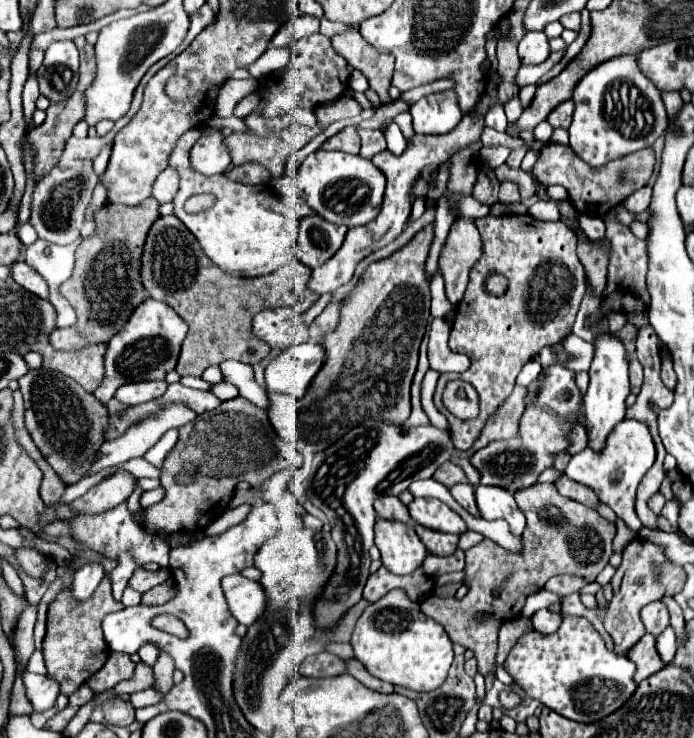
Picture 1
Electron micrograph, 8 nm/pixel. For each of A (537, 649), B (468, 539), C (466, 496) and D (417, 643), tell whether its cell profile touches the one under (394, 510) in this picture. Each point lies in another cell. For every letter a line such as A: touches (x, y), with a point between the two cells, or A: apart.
A: apart
B: apart
C: apart
D: apart

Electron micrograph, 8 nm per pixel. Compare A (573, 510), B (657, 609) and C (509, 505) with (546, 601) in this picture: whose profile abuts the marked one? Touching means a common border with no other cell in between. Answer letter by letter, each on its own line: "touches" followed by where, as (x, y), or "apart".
A: touches (526, 599)
B: apart
C: apart

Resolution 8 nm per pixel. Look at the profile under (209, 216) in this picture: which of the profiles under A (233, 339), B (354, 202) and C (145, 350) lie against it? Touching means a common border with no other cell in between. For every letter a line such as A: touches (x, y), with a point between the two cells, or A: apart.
A: touches (202, 247)
B: touches (302, 198)
C: apart

